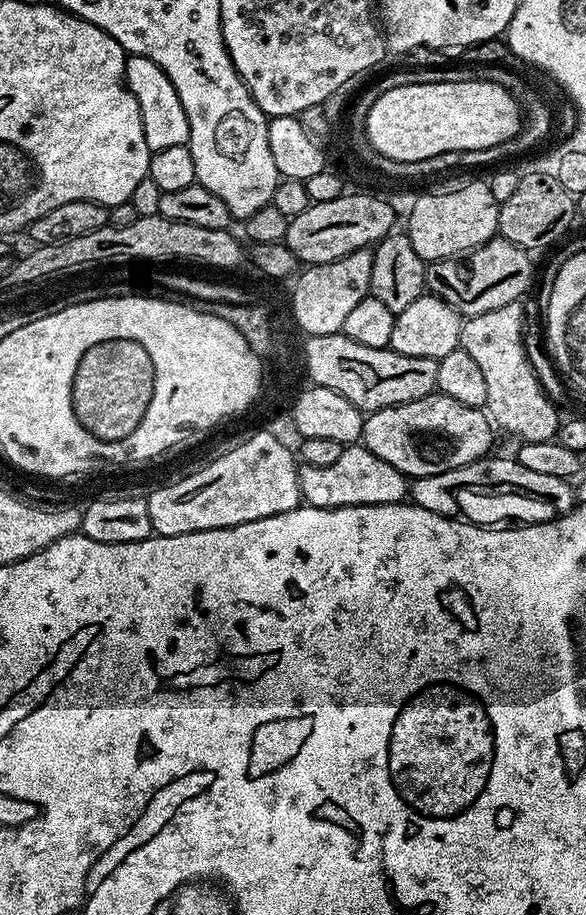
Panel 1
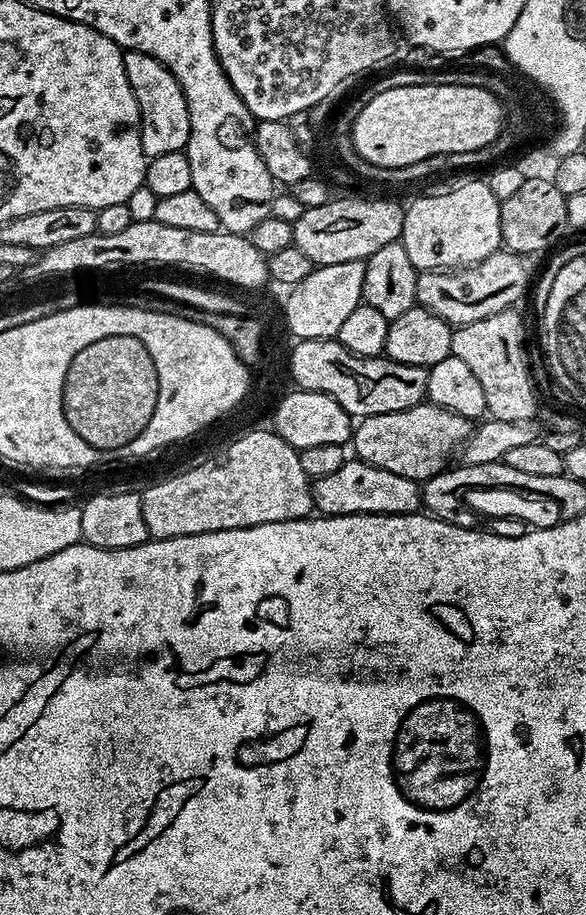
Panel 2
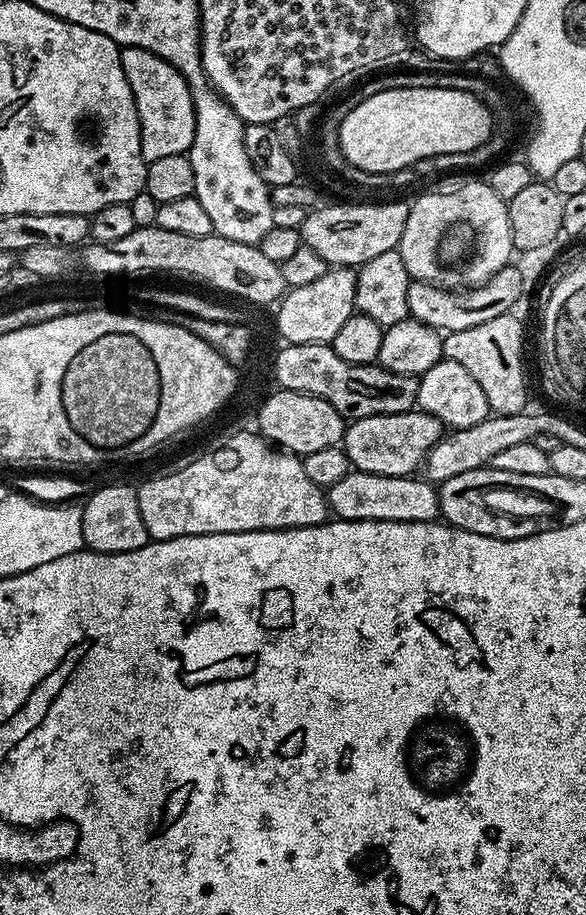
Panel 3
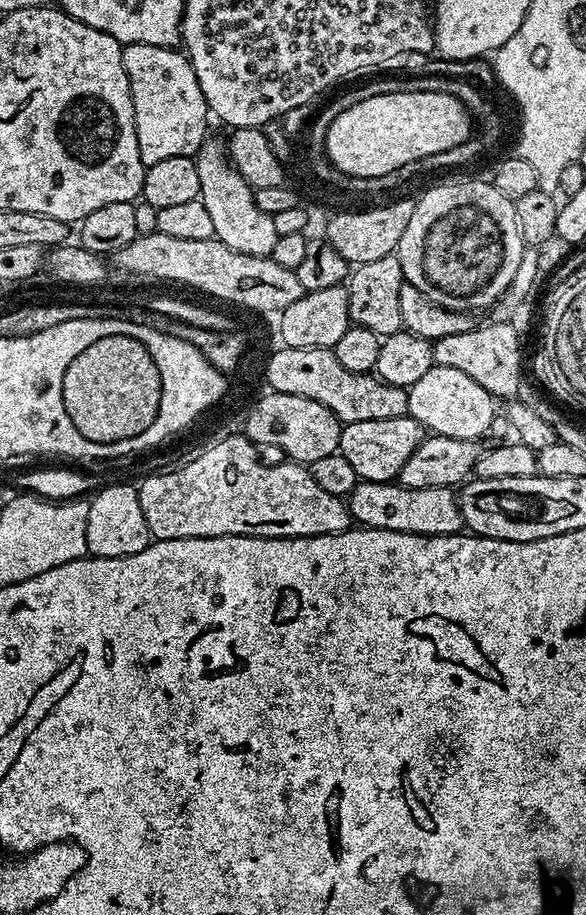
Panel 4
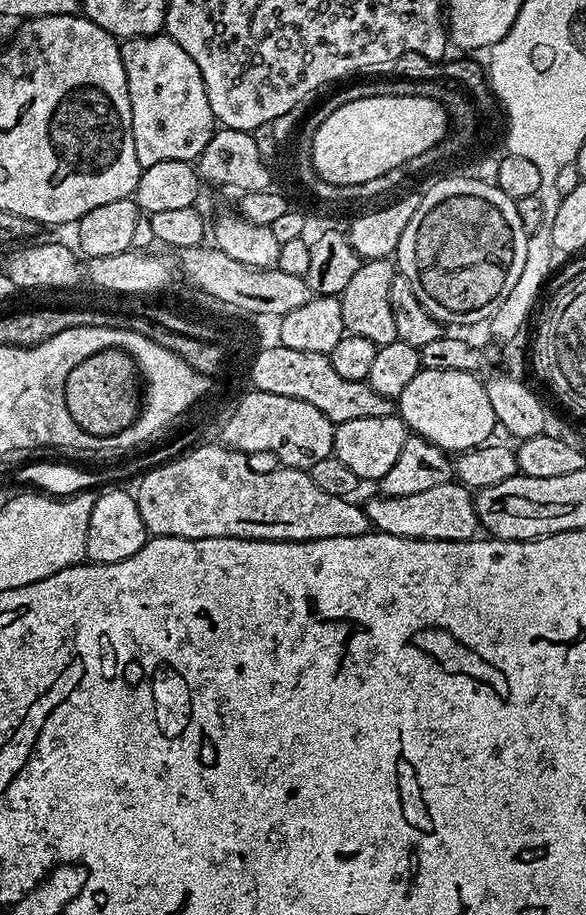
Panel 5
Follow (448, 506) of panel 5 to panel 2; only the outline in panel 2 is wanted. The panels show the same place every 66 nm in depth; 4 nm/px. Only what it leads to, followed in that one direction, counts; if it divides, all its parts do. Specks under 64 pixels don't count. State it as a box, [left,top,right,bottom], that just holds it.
[312,458,422,516]

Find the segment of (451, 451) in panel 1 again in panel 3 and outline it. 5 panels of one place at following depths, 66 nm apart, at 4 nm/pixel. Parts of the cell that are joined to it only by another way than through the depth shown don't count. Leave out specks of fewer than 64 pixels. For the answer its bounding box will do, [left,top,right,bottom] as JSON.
[342,410,445,476]

